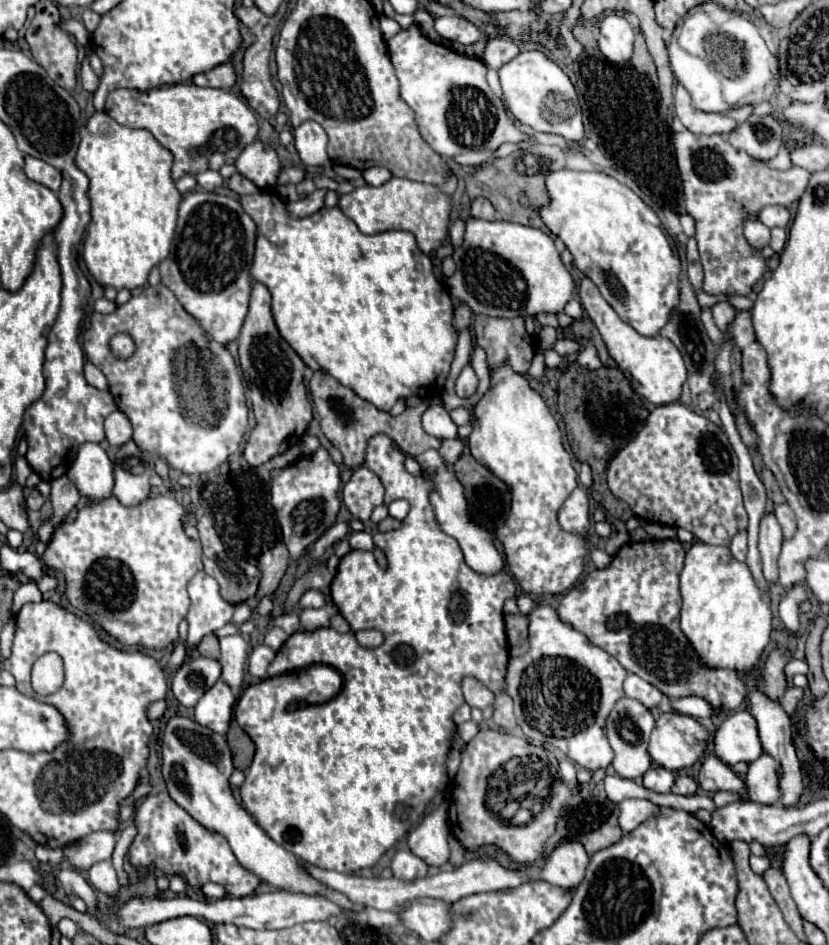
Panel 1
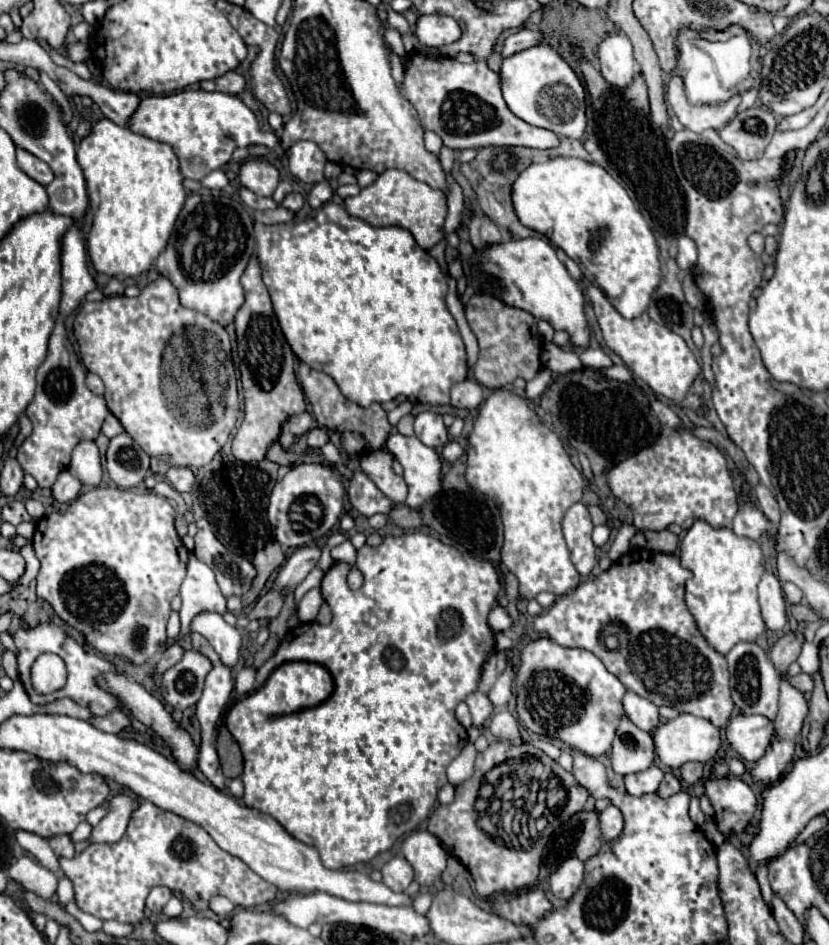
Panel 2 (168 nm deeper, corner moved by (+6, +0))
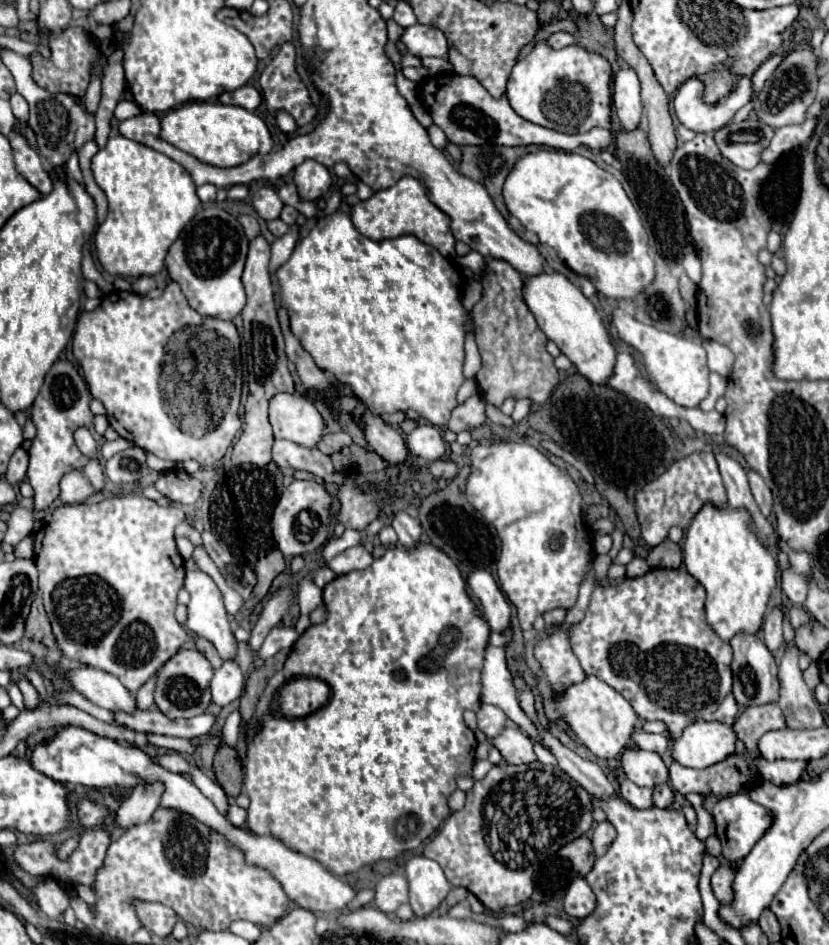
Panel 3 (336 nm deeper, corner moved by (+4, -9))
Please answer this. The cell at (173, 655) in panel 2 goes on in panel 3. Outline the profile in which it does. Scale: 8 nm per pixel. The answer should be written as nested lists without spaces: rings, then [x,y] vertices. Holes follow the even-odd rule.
[[[150,678],[138,692],[136,692],[136,706],[138,710],[148,710],[154,704],[154,682],[156,678]]]

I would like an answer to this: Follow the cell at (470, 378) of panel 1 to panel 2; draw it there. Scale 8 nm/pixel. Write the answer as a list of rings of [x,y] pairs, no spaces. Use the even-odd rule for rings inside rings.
[[[464,379],[456,385],[452,385],[450,399],[452,399],[450,403],[458,409],[476,409],[482,403],[484,395],[482,395],[480,383],[476,383],[474,379]]]

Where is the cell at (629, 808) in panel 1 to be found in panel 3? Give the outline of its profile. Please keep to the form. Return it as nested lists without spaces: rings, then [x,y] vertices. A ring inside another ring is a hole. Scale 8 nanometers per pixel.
[[[600,822],[600,824],[594,828],[594,834],[592,834],[594,854],[596,854],[596,856],[602,856],[602,854],[608,850],[608,846],[612,844],[614,838],[616,838],[616,830],[612,828],[612,824]]]

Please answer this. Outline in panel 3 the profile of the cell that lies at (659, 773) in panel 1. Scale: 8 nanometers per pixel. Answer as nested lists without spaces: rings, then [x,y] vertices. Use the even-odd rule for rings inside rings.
[[[624,780],[620,786],[620,796],[634,808],[650,808],[652,806],[652,790],[636,786],[630,780]]]

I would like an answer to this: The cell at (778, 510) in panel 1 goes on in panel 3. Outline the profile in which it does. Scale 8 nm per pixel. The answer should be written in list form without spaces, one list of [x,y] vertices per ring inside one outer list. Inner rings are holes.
[[[748,470],[748,482],[750,482],[750,490],[752,490],[752,496],[760,508],[760,512],[764,516],[770,516],[772,514],[772,492],[768,488],[768,484],[764,482],[764,478],[756,472],[756,470]]]

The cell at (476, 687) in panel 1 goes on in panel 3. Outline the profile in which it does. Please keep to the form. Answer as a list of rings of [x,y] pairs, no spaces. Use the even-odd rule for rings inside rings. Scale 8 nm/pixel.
[[[482,704],[476,714],[478,714],[478,730],[484,732],[488,738],[496,738],[506,726],[506,714],[492,704]]]

